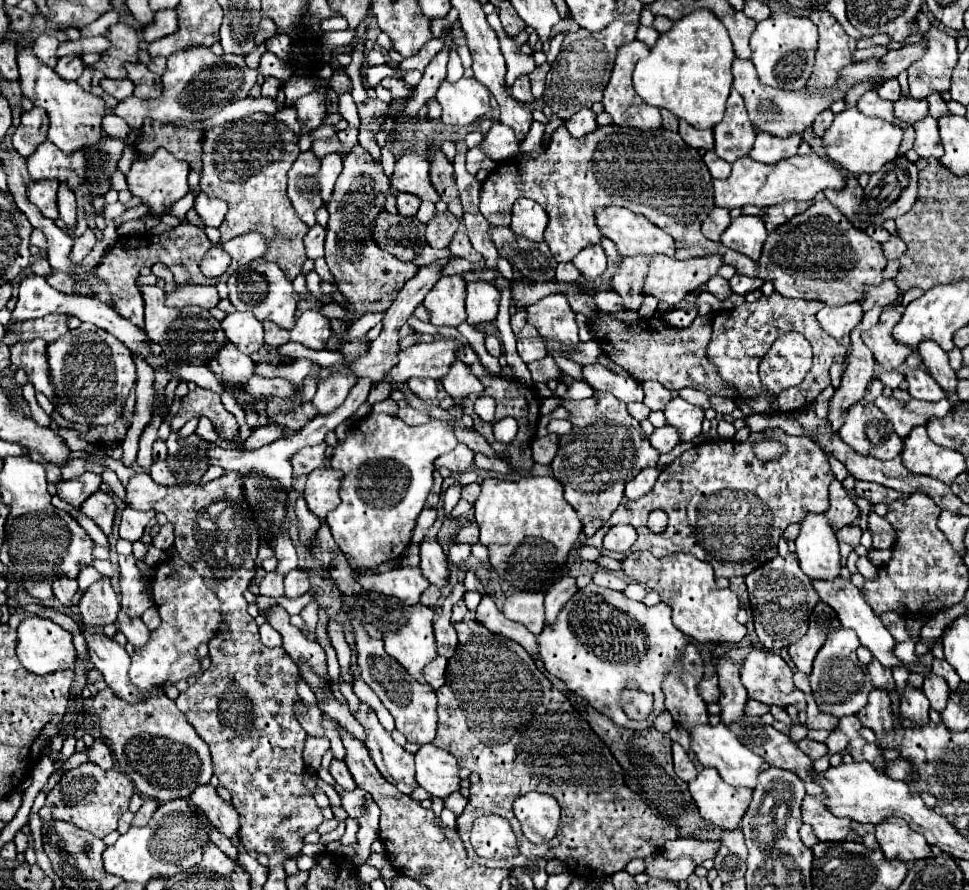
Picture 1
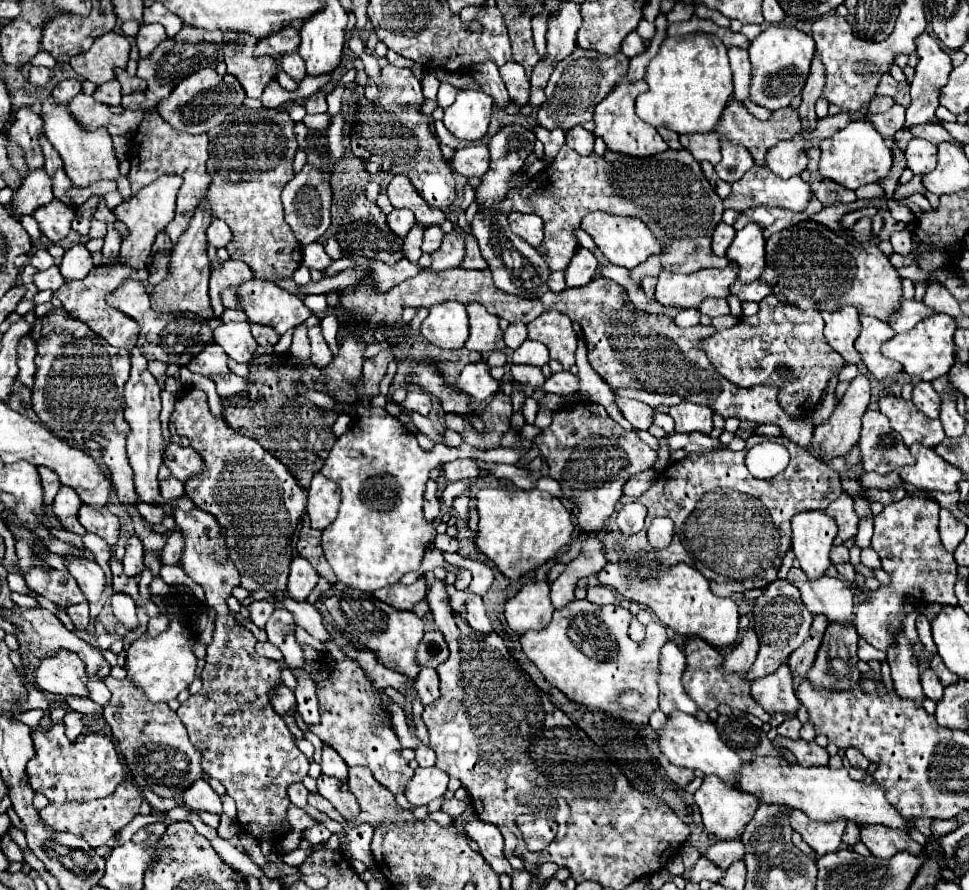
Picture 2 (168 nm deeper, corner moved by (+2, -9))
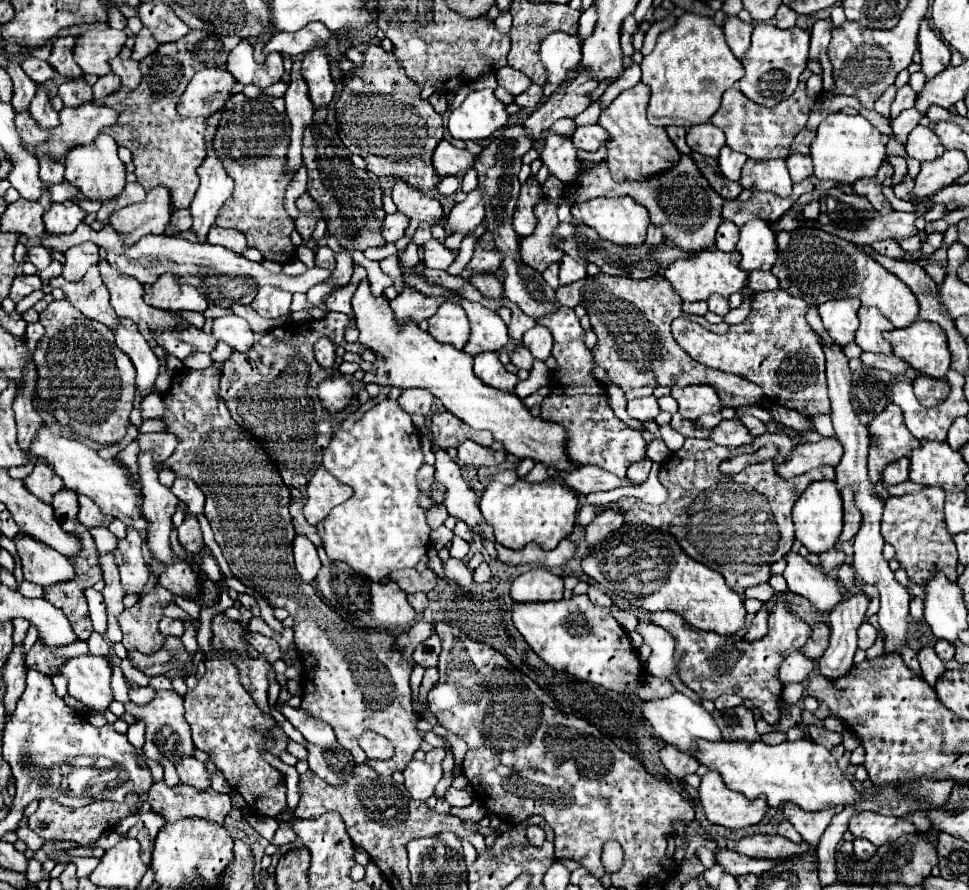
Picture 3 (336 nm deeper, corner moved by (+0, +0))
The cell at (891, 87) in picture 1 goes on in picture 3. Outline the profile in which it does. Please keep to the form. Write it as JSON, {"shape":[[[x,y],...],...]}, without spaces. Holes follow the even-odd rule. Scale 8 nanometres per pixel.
{"shape":[[[889,86],[887,90],[885,90],[885,94],[875,102],[875,110],[881,114],[881,116],[889,116],[889,106],[891,106],[891,102],[893,102],[893,98],[895,98],[895,92],[897,92],[897,88],[895,86]]]}

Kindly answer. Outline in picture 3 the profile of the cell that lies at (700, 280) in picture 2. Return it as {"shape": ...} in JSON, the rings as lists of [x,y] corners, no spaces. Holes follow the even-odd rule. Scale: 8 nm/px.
{"shape":[[[705,250],[693,258],[679,258],[677,262],[665,268],[665,278],[673,286],[673,290],[681,296],[683,302],[707,300],[713,292],[729,298],[733,292],[739,292],[747,286],[747,272],[739,266],[741,254],[735,252],[721,252],[721,250]]]}

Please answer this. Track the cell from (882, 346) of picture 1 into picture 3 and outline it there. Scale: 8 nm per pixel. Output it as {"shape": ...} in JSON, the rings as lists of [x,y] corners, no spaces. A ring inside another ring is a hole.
{"shape":[[[859,308],[859,330],[855,342],[863,352],[891,354],[891,344],[883,338],[885,330],[893,330],[893,324],[879,314],[877,308]]]}

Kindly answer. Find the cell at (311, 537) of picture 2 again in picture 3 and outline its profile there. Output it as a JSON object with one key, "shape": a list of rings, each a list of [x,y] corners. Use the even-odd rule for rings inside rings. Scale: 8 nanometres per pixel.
{"shape":[[[328,312],[323,320],[305,322],[305,324],[285,324],[281,328],[271,330],[265,334],[249,352],[233,352],[233,356],[223,364],[223,376],[221,376],[221,398],[225,400],[231,418],[243,426],[247,432],[251,432],[261,446],[265,446],[265,452],[273,458],[277,464],[287,488],[291,490],[291,516],[293,516],[293,526],[295,532],[301,536],[307,536],[317,548],[321,548],[321,538],[317,534],[315,526],[309,526],[303,516],[303,504],[305,504],[305,486],[309,478],[315,474],[315,470],[321,466],[323,450],[329,446],[329,438],[333,436],[333,430],[337,428],[337,414],[329,414],[323,406],[321,400],[317,398],[317,386],[323,382],[325,376],[321,376],[319,370],[323,370],[315,360],[313,360],[313,344],[319,338],[328,337],[334,344],[341,345],[347,352],[362,354],[367,348],[359,342],[349,343],[344,339],[345,328],[351,323],[355,323],[341,312]]]}

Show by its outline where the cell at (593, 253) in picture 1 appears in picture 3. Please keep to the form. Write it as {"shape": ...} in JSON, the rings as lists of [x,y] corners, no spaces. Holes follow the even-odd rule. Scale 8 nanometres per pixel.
{"shape":[[[563,256],[559,266],[561,266],[561,270],[559,270],[559,282],[561,284],[571,284],[571,282],[583,280],[587,276],[587,262],[585,262],[585,258]]]}

